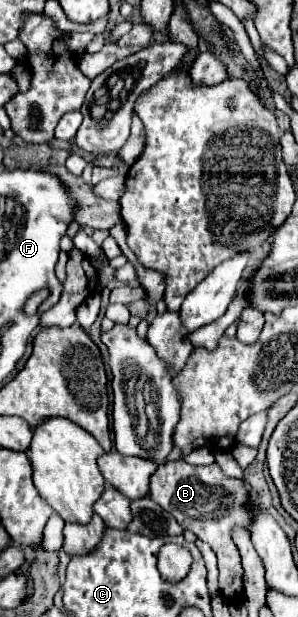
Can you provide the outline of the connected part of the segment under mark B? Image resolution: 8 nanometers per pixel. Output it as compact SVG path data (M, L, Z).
M184 460L166 462L158 466L150 480L150 498L160 504L166 512L174 514L184 530L192 530L202 542L206 542L218 556L220 588L230 600L242 596L242 564L238 548L232 542L232 526L250 528L250 514L242 510L248 498L244 482L224 476L220 466L190 466Z

